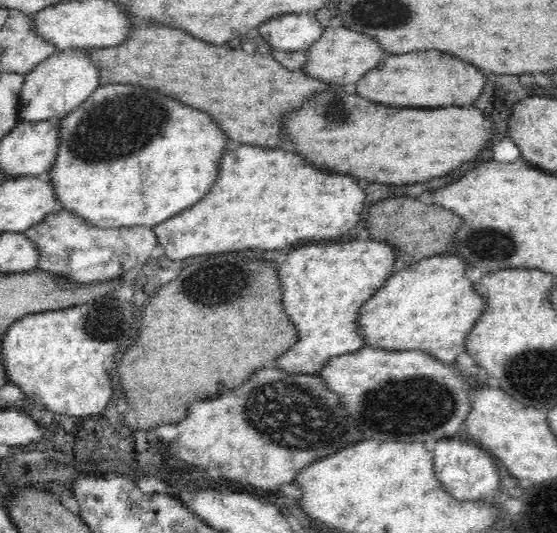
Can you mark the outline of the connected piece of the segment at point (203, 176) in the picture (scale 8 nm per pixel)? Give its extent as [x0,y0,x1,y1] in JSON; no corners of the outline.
[48,83,228,227]

